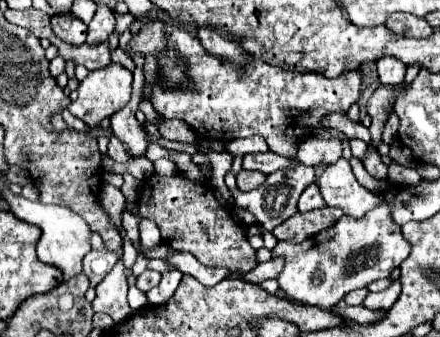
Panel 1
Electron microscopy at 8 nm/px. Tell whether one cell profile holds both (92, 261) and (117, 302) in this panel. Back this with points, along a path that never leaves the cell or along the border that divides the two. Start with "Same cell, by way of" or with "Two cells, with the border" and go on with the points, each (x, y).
Two cells, with the border (95, 288), (110, 273), (120, 255)

